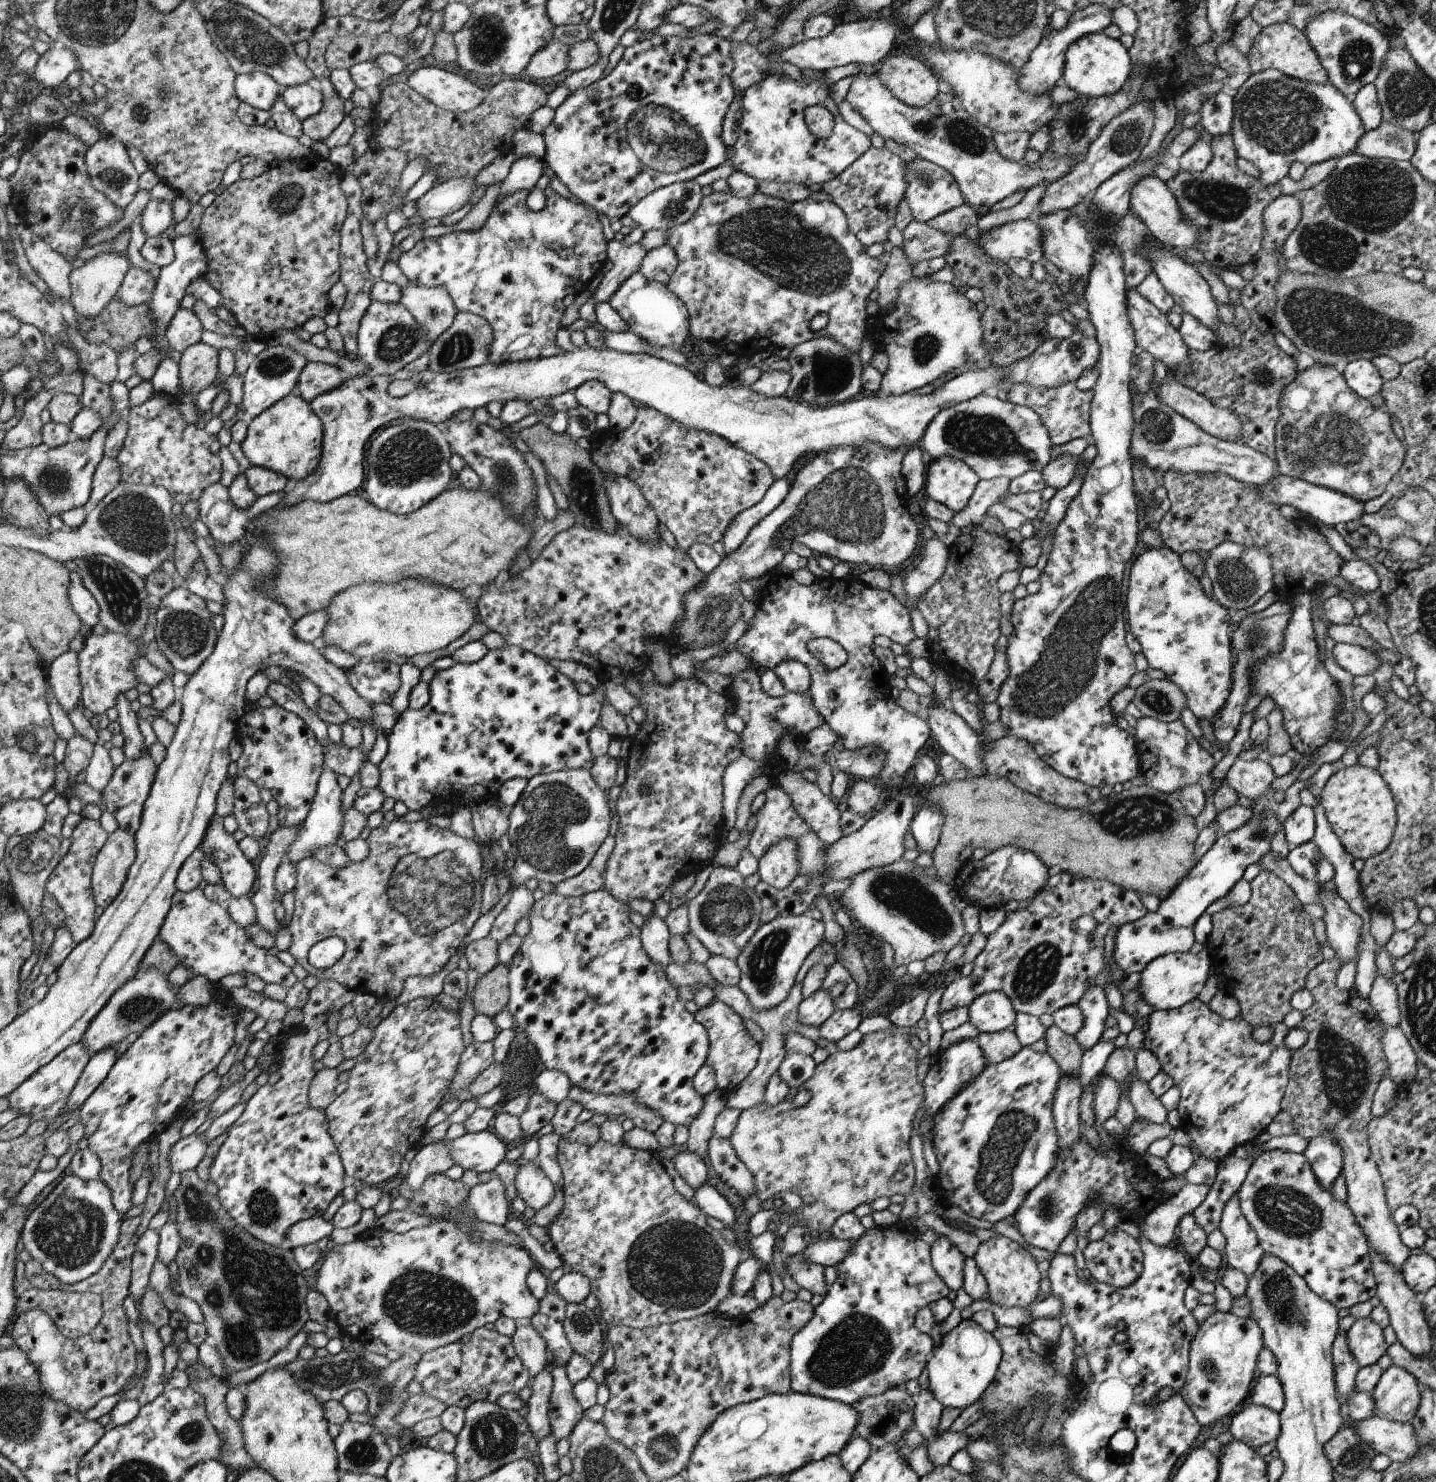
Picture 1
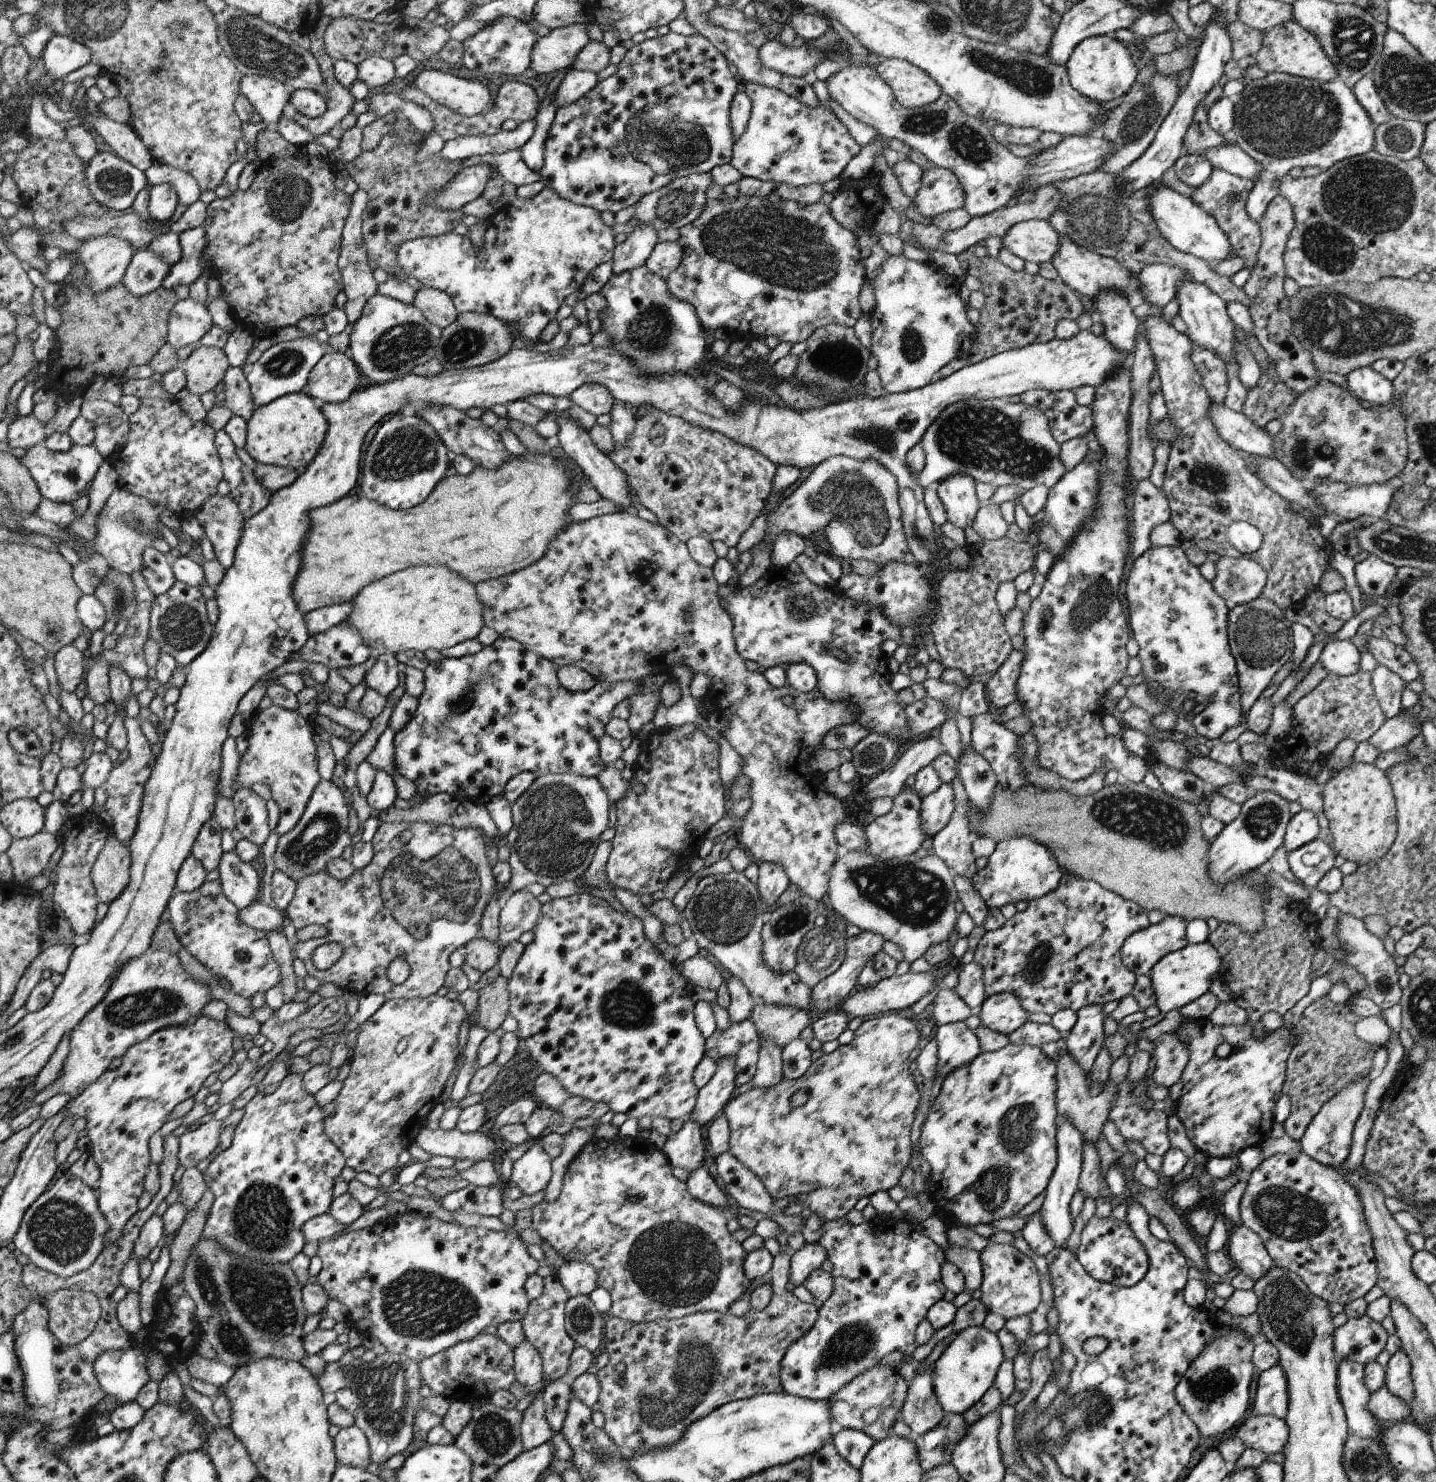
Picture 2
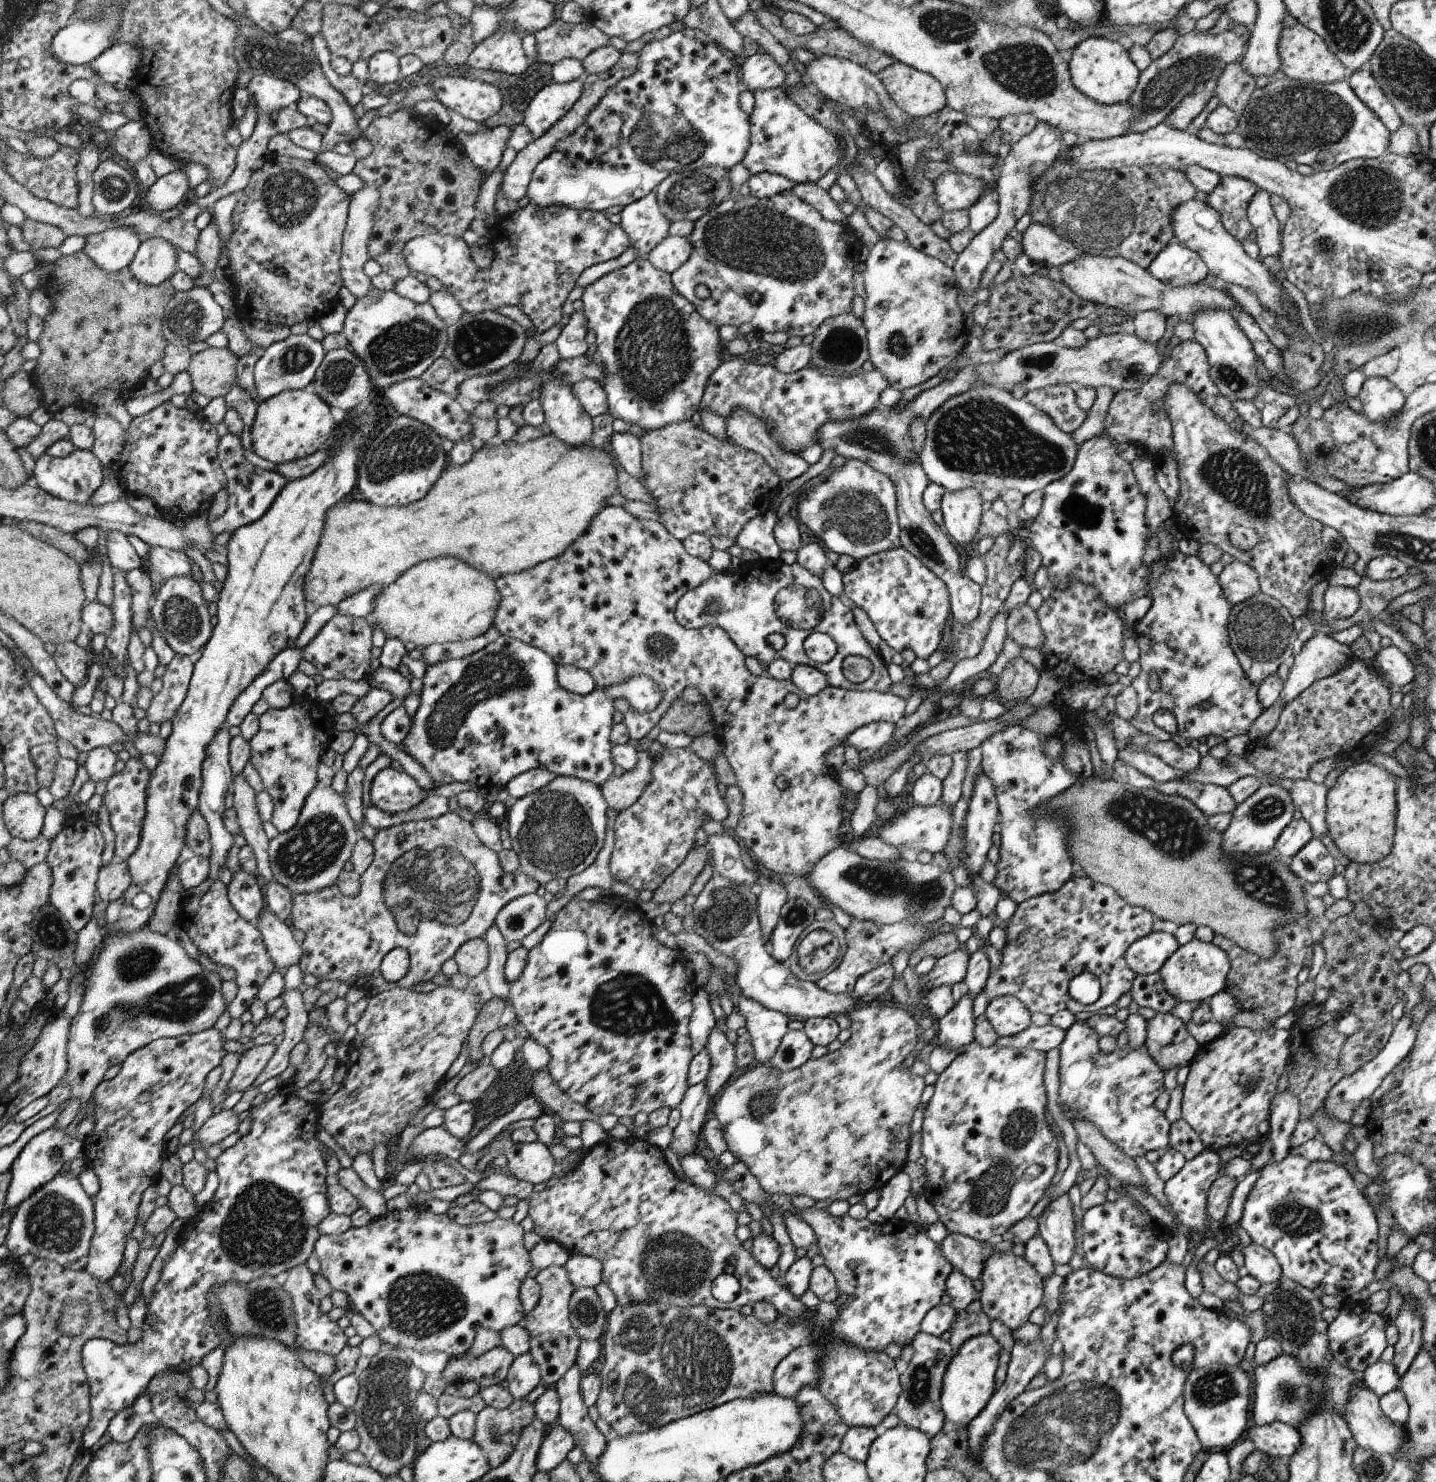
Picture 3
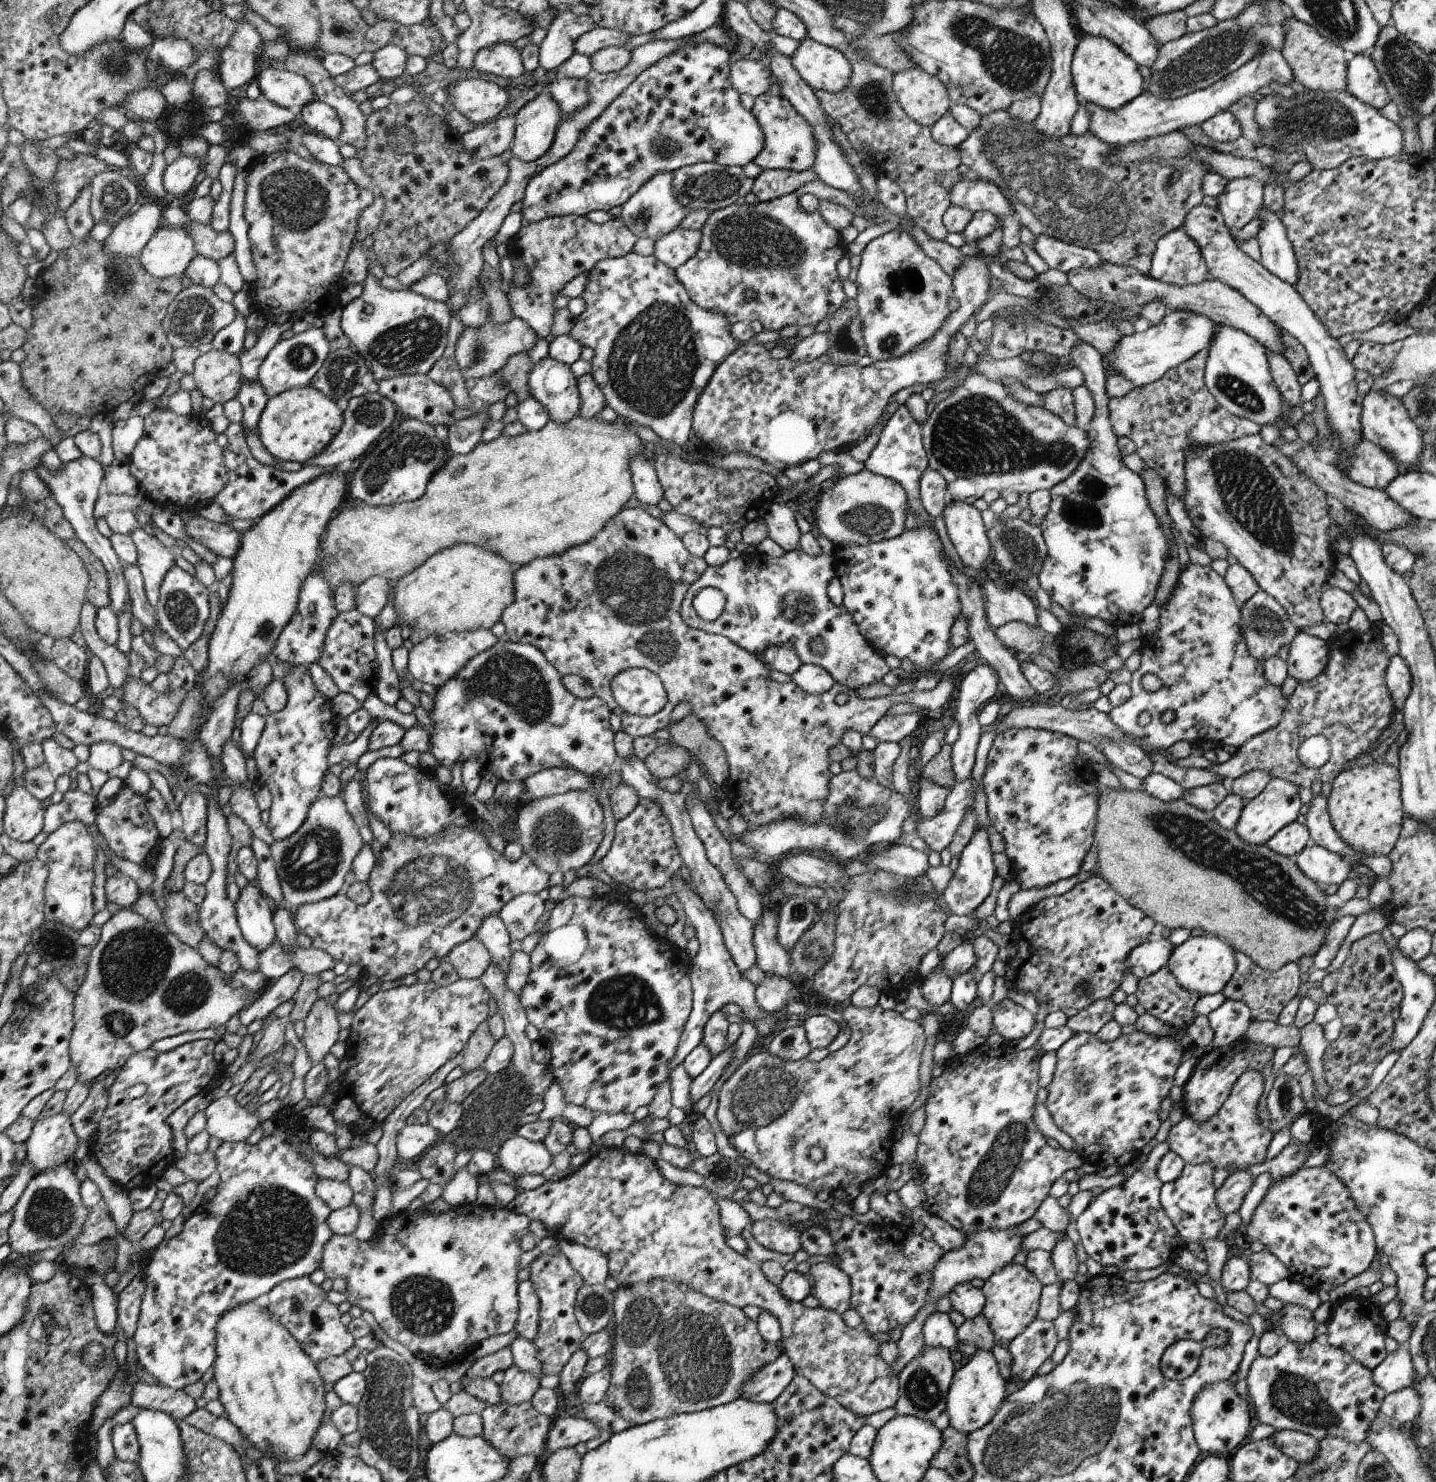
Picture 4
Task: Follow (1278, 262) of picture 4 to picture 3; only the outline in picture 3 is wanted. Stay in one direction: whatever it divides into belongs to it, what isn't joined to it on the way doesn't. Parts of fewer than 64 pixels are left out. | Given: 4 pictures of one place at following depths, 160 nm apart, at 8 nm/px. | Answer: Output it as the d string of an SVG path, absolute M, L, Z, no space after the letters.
M1258 190L1254 193L1247 208L1247 217L1260 248L1258 262L1262 262L1266 256L1278 256L1282 250L1282 227L1274 214L1269 192Z

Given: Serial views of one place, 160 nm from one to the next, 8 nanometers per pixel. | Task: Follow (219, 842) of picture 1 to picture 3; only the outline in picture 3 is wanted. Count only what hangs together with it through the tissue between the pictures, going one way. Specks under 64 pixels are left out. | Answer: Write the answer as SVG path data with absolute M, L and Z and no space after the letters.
M240 868L227 885L228 896L232 906L242 918L252 923L258 921L259 914L264 912L262 888L258 885L256 873L249 873Z

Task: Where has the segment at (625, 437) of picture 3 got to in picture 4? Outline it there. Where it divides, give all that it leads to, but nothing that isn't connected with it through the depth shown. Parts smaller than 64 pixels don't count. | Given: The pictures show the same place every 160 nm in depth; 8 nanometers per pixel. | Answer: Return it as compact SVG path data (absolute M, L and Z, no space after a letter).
M644 455L631 458L632 478L634 478L634 498L644 504L657 505L663 498L663 488L657 477L656 469Z

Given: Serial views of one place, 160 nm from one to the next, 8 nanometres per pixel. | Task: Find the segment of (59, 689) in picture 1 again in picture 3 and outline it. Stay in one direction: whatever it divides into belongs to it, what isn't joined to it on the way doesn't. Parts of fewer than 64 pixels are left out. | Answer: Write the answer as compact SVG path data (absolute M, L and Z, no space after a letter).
M74 641L57 645L53 654L60 672L74 685L78 686L88 675L91 651L76 645Z

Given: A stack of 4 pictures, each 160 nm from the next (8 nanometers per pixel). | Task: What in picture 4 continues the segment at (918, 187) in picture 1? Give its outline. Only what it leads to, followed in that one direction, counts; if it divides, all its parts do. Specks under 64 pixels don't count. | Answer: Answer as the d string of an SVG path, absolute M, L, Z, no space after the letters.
M964 177L948 191L952 205L973 213L993 212L999 218L1000 226L1003 228L1003 245L1006 248L1012 250L1021 244L1019 231L1022 224L1012 212L1010 200L995 182L980 178L970 180Z

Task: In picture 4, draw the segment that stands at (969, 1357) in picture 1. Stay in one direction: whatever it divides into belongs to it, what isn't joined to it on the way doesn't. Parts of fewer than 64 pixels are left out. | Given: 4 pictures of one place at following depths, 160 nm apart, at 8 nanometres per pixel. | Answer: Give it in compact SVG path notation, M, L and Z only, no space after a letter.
M977 1349L967 1364L953 1374L946 1399L946 1410L950 1426L960 1432L970 1434L988 1424L1003 1400L1008 1396L1007 1382L1000 1376L996 1357L992 1351Z

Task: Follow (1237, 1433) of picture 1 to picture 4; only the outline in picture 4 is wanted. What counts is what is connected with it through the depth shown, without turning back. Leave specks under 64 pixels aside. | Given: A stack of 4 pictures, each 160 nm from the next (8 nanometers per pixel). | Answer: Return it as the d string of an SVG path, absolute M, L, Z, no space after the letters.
M1278 1430L1274 1431L1270 1438L1286 1456L1293 1458L1300 1465L1310 1462L1319 1449L1319 1440L1300 1431Z

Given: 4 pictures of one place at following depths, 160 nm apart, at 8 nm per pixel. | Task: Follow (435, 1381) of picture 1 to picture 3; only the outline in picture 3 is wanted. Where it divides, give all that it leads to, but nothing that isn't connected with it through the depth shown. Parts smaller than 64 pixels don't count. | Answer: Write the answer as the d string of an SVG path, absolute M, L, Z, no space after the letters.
M504 1345L489 1351L482 1350L482 1354L478 1356L468 1351L463 1357L450 1357L439 1376L448 1385L475 1381L483 1389L504 1382L514 1359L515 1356Z

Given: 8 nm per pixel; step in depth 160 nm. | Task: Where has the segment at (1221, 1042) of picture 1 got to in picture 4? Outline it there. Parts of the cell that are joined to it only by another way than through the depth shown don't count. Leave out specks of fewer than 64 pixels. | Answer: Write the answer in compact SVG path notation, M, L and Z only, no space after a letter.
M1246 1038L1238 1039L1231 1045L1223 1048L1208 1048L1198 1059L1188 1081L1183 1086L1183 1107L1186 1117L1194 1122L1203 1123L1210 1120L1216 1113L1216 1109L1229 1097L1231 1088L1241 1074L1248 1070L1258 1070L1265 1078L1265 1087L1256 1105L1260 1125L1269 1128L1270 1116L1267 1111L1267 1098L1271 1091L1276 1074L1273 1072L1274 1047L1267 1047L1262 1043L1247 1041Z

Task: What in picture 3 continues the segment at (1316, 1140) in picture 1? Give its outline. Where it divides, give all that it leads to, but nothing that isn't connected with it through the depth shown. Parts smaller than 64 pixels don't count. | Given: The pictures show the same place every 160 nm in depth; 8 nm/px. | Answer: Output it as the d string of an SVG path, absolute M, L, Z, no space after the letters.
M1410 1013L1406 1018L1401 1018L1390 1035L1384 1048L1370 1062L1360 1066L1352 1074L1344 1075L1328 1092L1325 1098L1323 1110L1332 1119L1343 1123L1350 1122L1354 1111L1362 1104L1363 1100L1370 1099L1374 1090L1390 1074L1398 1064L1408 1056L1414 1046L1418 1032L1418 1026L1412 1026Z

